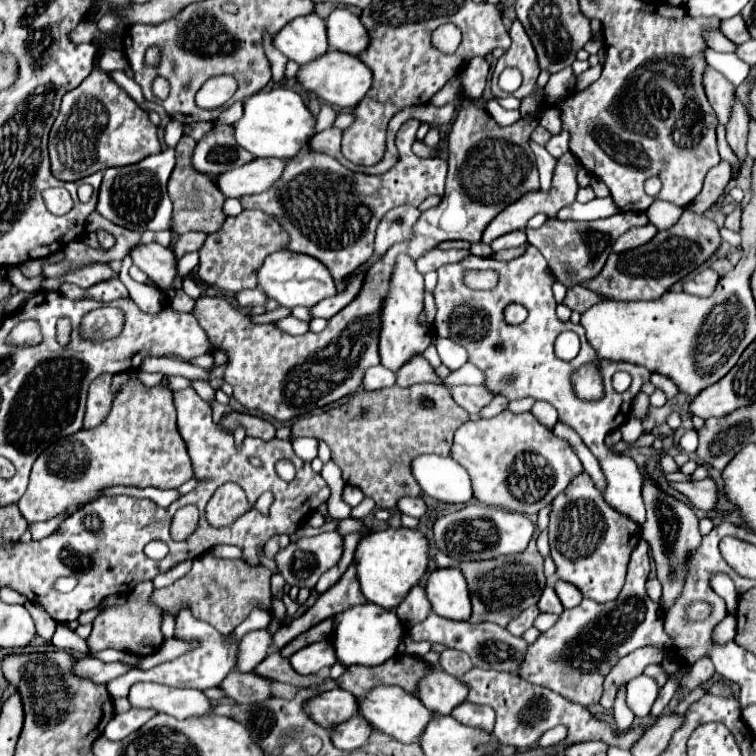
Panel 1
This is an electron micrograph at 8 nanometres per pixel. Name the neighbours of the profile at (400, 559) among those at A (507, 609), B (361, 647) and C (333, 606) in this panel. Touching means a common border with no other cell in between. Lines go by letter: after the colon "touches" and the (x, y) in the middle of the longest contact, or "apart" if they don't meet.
A: apart
B: touches (379, 605)
C: touches (359, 581)

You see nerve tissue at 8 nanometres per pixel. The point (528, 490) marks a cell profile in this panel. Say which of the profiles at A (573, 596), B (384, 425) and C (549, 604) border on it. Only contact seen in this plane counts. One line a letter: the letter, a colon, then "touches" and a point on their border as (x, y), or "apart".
A: apart
B: touches (454, 434)
C: apart

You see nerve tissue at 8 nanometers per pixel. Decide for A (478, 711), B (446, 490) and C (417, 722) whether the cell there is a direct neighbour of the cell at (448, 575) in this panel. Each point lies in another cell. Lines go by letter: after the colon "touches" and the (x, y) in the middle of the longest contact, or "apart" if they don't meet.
A: apart
B: apart
C: apart

